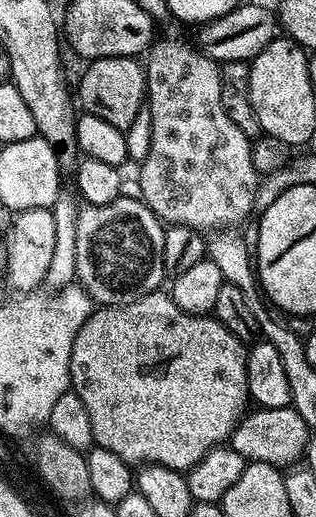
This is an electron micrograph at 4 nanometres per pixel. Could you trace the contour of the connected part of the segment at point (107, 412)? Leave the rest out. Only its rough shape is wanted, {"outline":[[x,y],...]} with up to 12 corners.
{"outline":[[158,289],[94,309],[96,446],[185,473],[250,402],[247,347]]}

